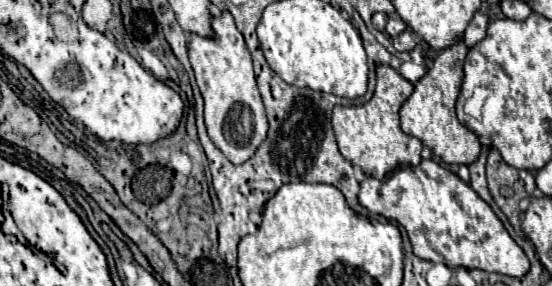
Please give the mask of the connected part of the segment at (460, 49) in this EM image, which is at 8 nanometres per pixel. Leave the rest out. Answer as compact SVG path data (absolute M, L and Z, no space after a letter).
M462 42L442 50L434 60L432 68L416 82L412 96L400 108L402 130L410 136L416 136L446 164L472 164L480 154L478 136L472 130L468 130L464 124L460 124L454 112L466 52L468 48Z

